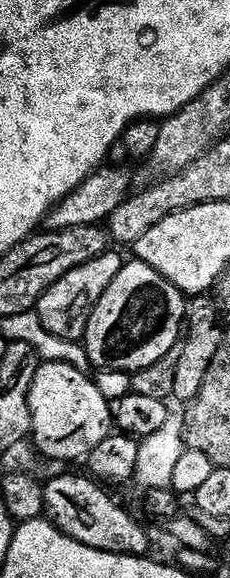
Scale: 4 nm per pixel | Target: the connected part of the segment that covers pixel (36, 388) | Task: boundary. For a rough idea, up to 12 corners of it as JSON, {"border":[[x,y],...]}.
{"border":[[40,364],[31,437],[82,462],[113,432],[113,405],[77,367]]}

